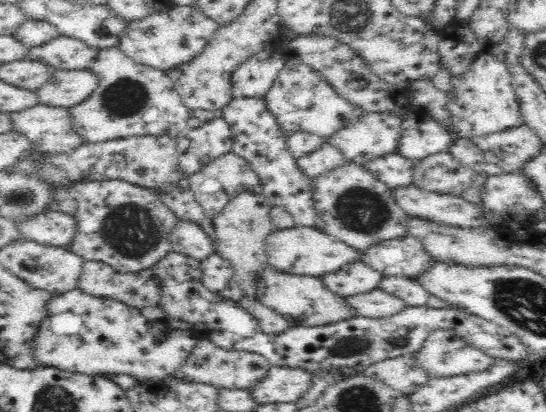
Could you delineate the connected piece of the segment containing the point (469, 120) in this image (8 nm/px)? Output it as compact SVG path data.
M480 52L469 65L469 69L459 76L453 75L450 78L452 88L445 93L447 105L445 108L450 112L450 121L452 127L451 134L455 134L458 138L471 138L473 136L482 137L485 135L498 133L510 128L521 126L522 114L517 103L515 92L512 88L511 72L507 69L507 65L497 60L493 53Z

